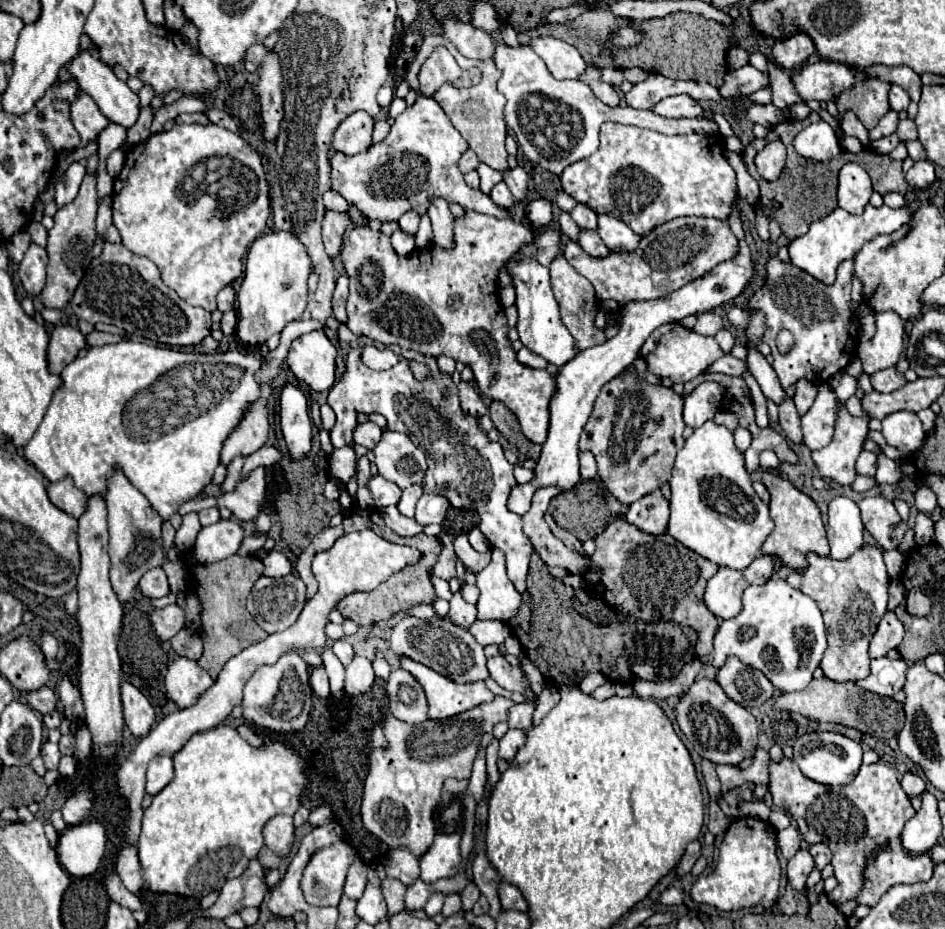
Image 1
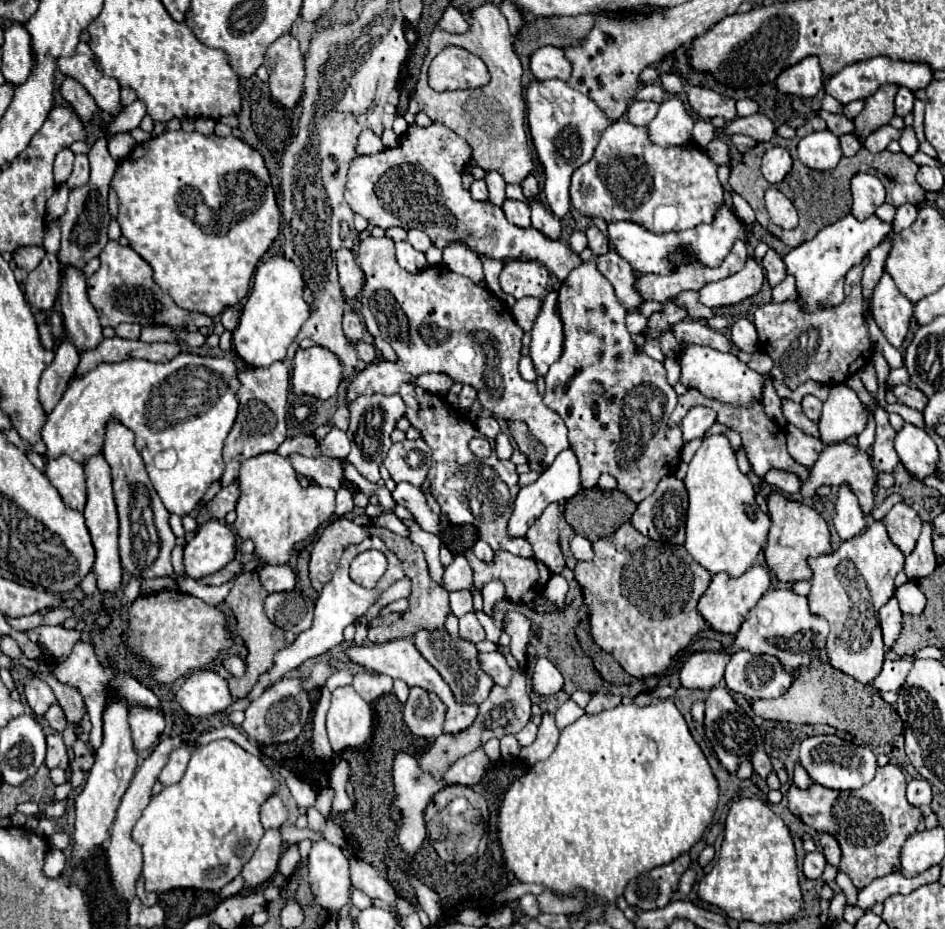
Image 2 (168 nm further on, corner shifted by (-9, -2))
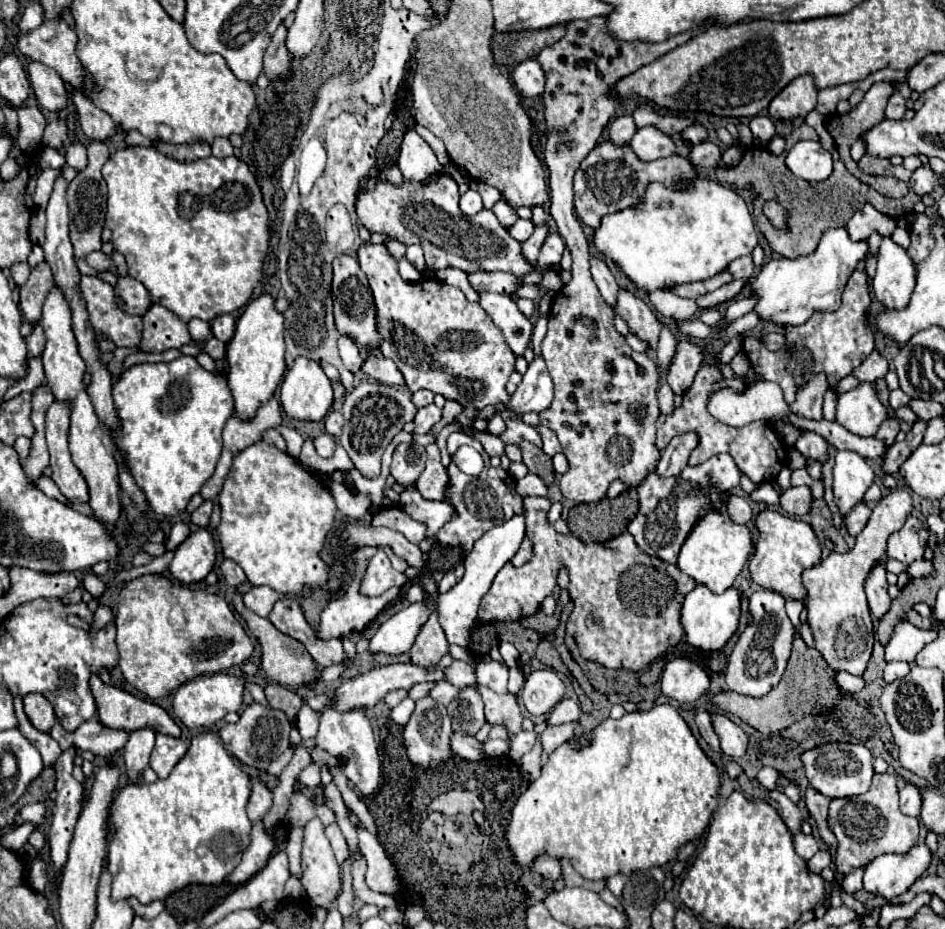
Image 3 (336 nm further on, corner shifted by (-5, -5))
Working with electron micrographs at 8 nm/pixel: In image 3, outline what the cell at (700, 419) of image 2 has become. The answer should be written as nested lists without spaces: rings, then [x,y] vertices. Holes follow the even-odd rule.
[[[684,431],[684,433],[676,435],[670,441],[670,445],[662,451],[662,459],[660,459],[656,473],[660,473],[662,477],[672,477],[672,475],[680,473],[688,465],[688,457],[696,449],[696,445],[698,445],[696,431]]]

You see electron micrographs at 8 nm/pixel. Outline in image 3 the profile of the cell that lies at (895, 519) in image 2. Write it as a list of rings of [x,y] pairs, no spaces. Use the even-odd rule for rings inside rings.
[[[910,515],[904,527],[888,537],[888,557],[910,565],[912,561],[924,557],[926,541],[928,541],[928,531],[924,529],[924,523]]]

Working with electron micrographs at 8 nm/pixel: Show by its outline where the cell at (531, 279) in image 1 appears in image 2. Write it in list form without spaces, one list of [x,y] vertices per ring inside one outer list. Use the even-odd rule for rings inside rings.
[[[548,292],[544,298],[542,310],[532,328],[532,344],[530,358],[536,366],[538,376],[546,376],[548,368],[560,358],[564,350],[564,332],[558,314],[558,294]]]

